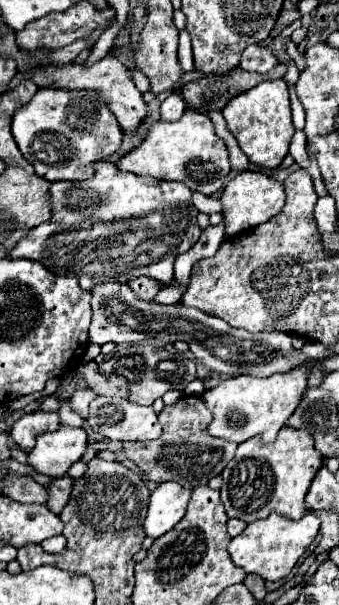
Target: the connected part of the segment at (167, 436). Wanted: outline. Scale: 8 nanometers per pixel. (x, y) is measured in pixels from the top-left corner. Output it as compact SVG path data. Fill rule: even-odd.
M182 397L176 405L166 405L158 415L158 421L164 429L158 439L142 443L124 443L126 457L132 459L150 481L180 481L180 485L188 485L188 489L194 489L206 485L212 477L220 475L236 453L236 443L212 437L208 433L212 413L200 397Z

